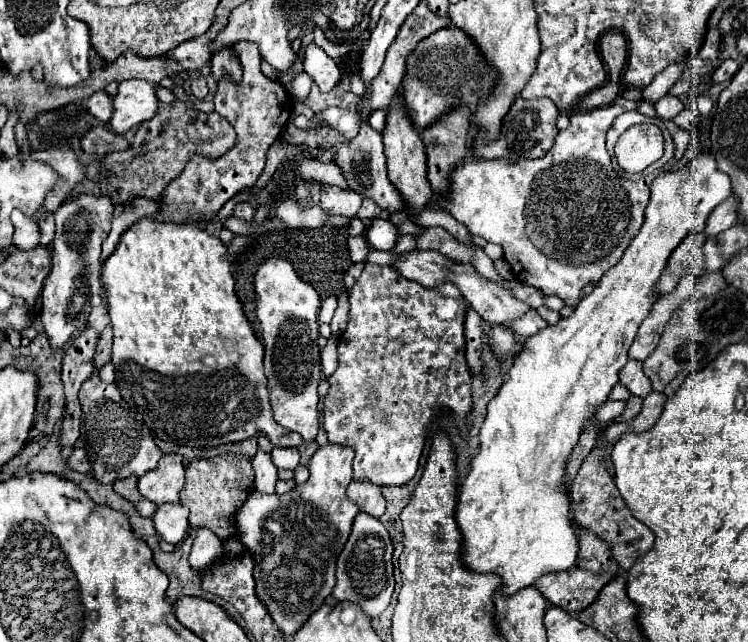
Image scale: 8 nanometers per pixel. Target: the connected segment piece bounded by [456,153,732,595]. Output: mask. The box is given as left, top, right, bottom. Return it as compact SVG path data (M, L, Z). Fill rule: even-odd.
M702 153L702 155L696 155L694 161L680 169L680 171L674 171L674 173L664 173L660 177L654 179L652 183L652 197L650 197L650 203L646 207L646 219L644 219L644 225L640 229L640 233L632 239L632 243L628 245L628 249L624 251L622 259L618 261L618 265L614 265L610 271L606 271L606 275L596 283L594 291L590 295L586 295L574 309L574 313L566 319L560 319L556 325L550 325L546 329L542 329L540 333L532 335L526 343L524 343L524 349L520 353L520 357L516 359L516 363L512 365L510 369L510 377L508 381L500 387L500 391L496 393L496 397L488 403L488 413L486 413L486 419L480 427L480 447L478 447L478 453L472 457L470 461L470 469L468 469L468 475L460 487L460 495L458 495L458 511L456 511L456 521L458 521L458 527L462 529L462 535L464 535L464 563L468 569L472 571L486 571L486 573L498 573L502 577L502 589L506 595L512 595L516 593L518 589L522 587L528 587L530 583L538 581L542 575L546 573L554 573L554 571L566 571L570 567L574 567L576 563L576 557L578 557L578 549L580 549L580 543L578 543L578 533L576 533L576 523L570 515L570 485L566 481L566 463L574 451L574 447L578 445L578 439L582 435L582 431L586 429L586 423L594 419L596 411L608 401L608 395L612 391L612 387L618 383L618 373L620 369L628 363L628 349L638 333L638 327L640 323L648 317L648 313L652 311L654 303L658 301L658 291L656 291L656 285L662 277L662 271L666 269L666 263L672 255L672 251L680 245L680 241L689 234L697 234L704 231L706 227L706 221L708 221L708 215L714 211L716 205L720 205L722 201L726 201L728 197L732 195L732 183L730 183L730 177L726 173L722 173L718 167L716 167L716 161L712 155L708 153Z

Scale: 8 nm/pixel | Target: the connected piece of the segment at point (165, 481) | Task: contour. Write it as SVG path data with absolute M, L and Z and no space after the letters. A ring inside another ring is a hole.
M162 455L156 469L138 477L140 495L156 505L180 503L180 491L184 487L184 465L180 455Z

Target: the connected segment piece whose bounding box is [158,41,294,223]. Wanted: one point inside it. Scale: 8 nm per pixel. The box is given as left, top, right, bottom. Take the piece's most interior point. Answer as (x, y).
(258, 107)

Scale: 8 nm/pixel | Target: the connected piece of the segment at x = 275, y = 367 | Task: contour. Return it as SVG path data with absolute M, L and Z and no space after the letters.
M266 259L256 275L256 317L262 327L262 343L266 349L264 371L268 377L270 407L274 419L288 431L296 431L304 441L314 441L318 433L318 393L316 387L322 379L320 347L318 347L318 309L320 295L316 289L302 281L286 259Z

